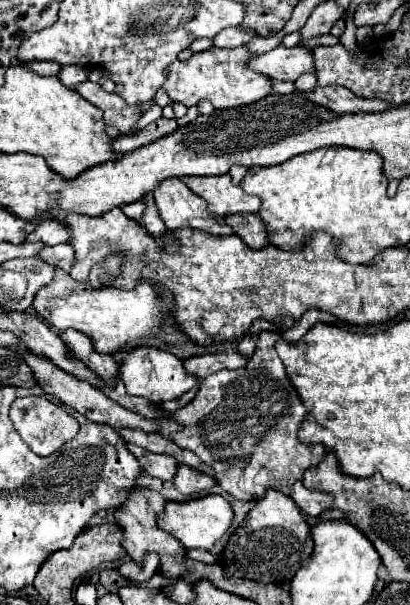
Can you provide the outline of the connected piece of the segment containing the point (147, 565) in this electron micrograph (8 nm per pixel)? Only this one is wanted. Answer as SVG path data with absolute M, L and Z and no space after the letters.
M147 555L147 559L143 559L141 565L125 563L125 565L119 567L119 571L121 571L121 575L125 579L129 579L133 583L145 583L145 581L151 579L151 575L155 573L157 565L159 565L159 555Z

